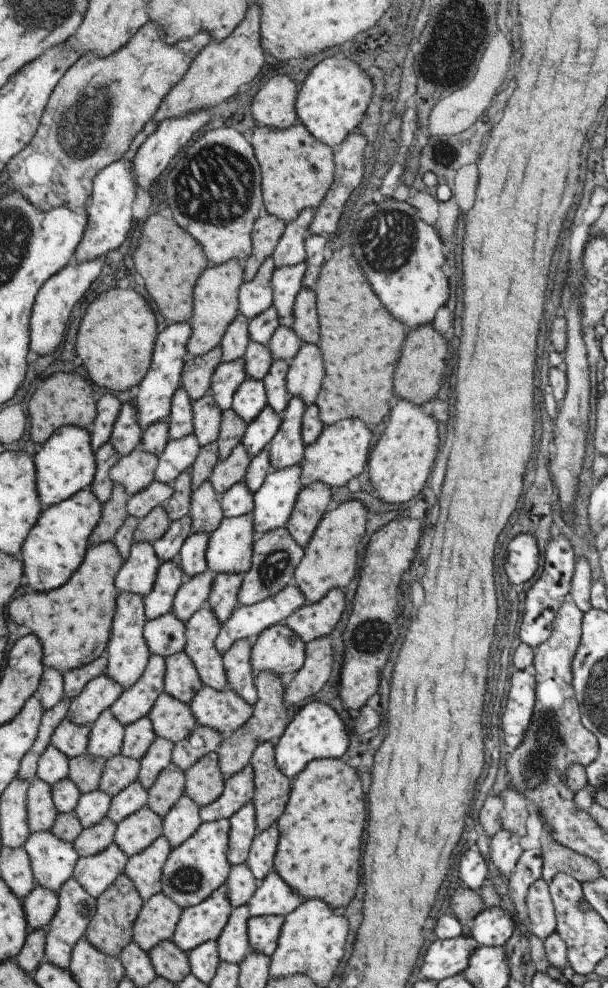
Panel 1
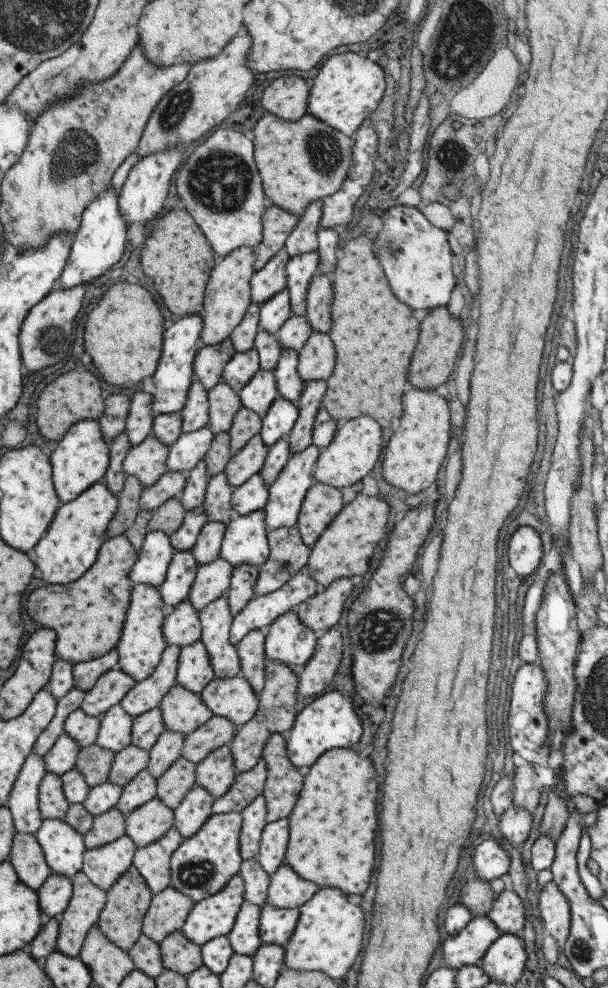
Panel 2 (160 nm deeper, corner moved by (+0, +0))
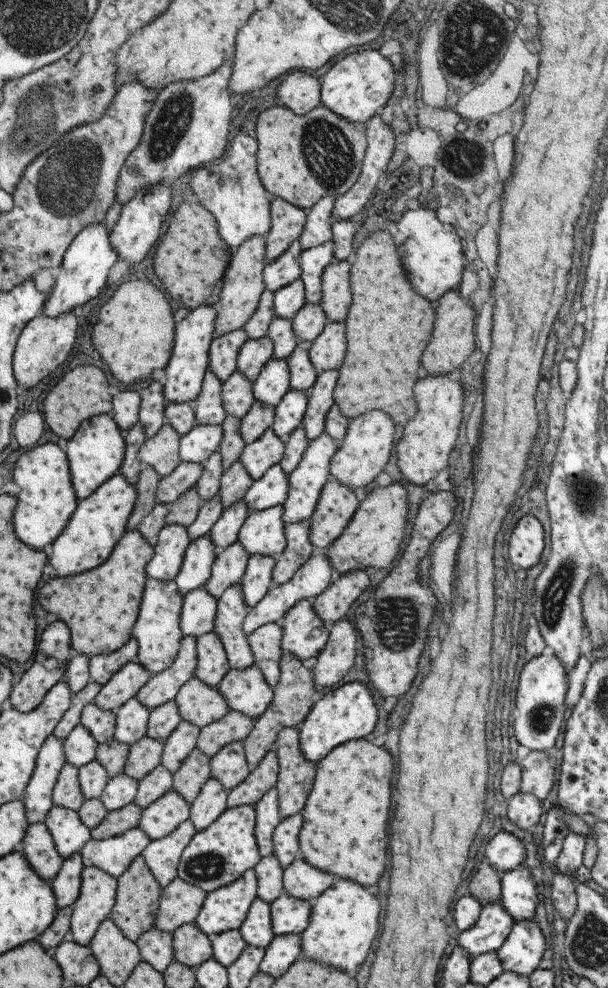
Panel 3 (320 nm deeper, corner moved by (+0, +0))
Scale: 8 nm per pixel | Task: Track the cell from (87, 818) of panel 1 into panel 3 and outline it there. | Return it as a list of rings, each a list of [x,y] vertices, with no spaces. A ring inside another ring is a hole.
[[[125,773],[109,778],[98,798],[108,811],[119,810],[134,800],[138,782]]]

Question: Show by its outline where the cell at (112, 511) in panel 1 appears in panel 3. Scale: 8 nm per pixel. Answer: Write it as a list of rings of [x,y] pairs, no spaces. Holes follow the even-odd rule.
[[[143,466],[137,474],[136,501],[131,511],[130,518],[127,519],[125,531],[130,531],[137,528],[141,519],[151,512],[151,509],[156,504],[156,488],[160,480],[159,476],[155,474],[153,468]]]

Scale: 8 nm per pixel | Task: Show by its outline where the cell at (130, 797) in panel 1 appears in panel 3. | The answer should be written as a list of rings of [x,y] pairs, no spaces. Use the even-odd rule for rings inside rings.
[[[159,764],[137,782],[137,792],[133,802],[144,809],[154,800],[171,790],[172,774],[163,765]]]

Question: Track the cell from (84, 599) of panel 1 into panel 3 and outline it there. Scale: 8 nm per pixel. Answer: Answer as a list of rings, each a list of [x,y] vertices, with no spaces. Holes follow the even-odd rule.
[[[125,531],[101,566],[77,576],[51,578],[39,588],[37,600],[43,610],[57,614],[57,618],[71,630],[72,654],[82,654],[87,658],[104,655],[115,652],[129,640],[138,615],[143,582],[146,582],[144,568],[153,555],[153,547],[139,531]]]

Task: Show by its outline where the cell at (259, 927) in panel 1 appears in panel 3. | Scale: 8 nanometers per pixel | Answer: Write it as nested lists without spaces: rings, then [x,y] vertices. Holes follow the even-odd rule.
[[[283,892],[270,906],[271,930],[275,935],[300,935],[308,925],[311,903]]]

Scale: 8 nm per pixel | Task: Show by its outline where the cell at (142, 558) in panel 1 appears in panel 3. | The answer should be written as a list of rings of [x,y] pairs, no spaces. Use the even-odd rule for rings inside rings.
[[[173,523],[164,524],[157,538],[154,555],[144,568],[146,578],[162,581],[174,579],[179,572],[183,553],[191,542],[187,529]]]

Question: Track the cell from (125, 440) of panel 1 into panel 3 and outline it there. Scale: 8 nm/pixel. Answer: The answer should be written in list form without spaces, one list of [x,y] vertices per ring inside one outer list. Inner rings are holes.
[[[151,382],[149,386],[139,391],[139,409],[137,424],[143,428],[143,436],[151,438],[164,424],[163,410],[165,400],[161,394],[162,386],[159,382]]]

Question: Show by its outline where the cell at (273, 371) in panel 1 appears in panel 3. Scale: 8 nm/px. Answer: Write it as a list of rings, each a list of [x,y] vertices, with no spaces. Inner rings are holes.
[[[298,341],[291,354],[285,359],[287,370],[289,370],[289,389],[291,390],[301,390],[307,393],[315,382],[317,373],[307,358],[309,346],[311,346],[309,341]]]

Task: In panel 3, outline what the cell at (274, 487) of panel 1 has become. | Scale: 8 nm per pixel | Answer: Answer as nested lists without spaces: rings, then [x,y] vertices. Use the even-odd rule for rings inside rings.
[[[323,432],[314,440],[308,442],[307,449],[303,452],[299,464],[295,466],[295,470],[287,476],[288,495],[282,502],[283,507],[282,519],[285,524],[296,523],[305,519],[309,519],[318,503],[320,492],[323,485],[329,477],[329,460],[335,454],[337,446],[333,444],[333,440]]]

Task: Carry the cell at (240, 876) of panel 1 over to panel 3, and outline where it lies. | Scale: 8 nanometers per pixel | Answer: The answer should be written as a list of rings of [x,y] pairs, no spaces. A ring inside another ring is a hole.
[[[275,855],[260,857],[252,869],[256,876],[256,896],[264,903],[270,903],[283,893],[282,866]]]

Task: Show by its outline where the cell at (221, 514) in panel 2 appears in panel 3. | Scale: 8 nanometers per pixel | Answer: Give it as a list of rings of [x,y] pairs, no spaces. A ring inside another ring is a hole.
[[[238,459],[230,468],[222,472],[219,482],[220,501],[222,507],[227,508],[239,499],[243,499],[247,489],[254,481],[249,478],[249,474],[245,472],[243,464]]]

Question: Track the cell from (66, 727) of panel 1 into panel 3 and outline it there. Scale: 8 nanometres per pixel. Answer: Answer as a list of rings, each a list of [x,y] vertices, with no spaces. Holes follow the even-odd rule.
[[[89,703],[80,712],[79,722],[98,743],[104,743],[112,739],[115,717],[114,711],[103,710],[95,703]]]

